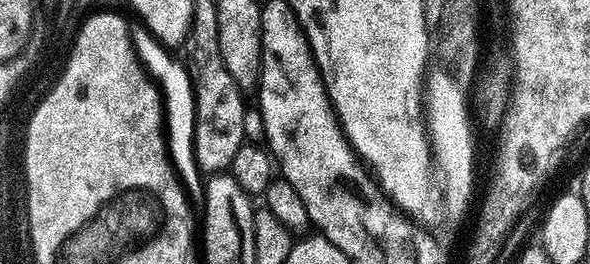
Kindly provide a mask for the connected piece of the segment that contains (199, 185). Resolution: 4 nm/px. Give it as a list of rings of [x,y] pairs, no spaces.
[[[134,24],[130,27],[130,35],[134,41],[134,50],[138,58],[150,73],[151,78],[158,84],[164,103],[164,125],[168,135],[168,149],[174,169],[178,171],[187,195],[195,207],[201,208],[206,204],[206,188],[203,175],[194,159],[194,93],[190,77],[185,65],[173,58],[171,51],[155,38],[153,32],[146,26]]]

